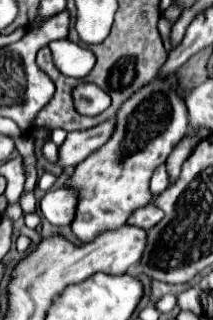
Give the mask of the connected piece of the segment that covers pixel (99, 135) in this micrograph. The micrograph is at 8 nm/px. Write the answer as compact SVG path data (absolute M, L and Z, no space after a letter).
M108 119L102 125L96 125L86 131L68 133L66 141L58 147L58 167L74 167L82 159L86 159L92 151L102 147L114 131L114 119Z

